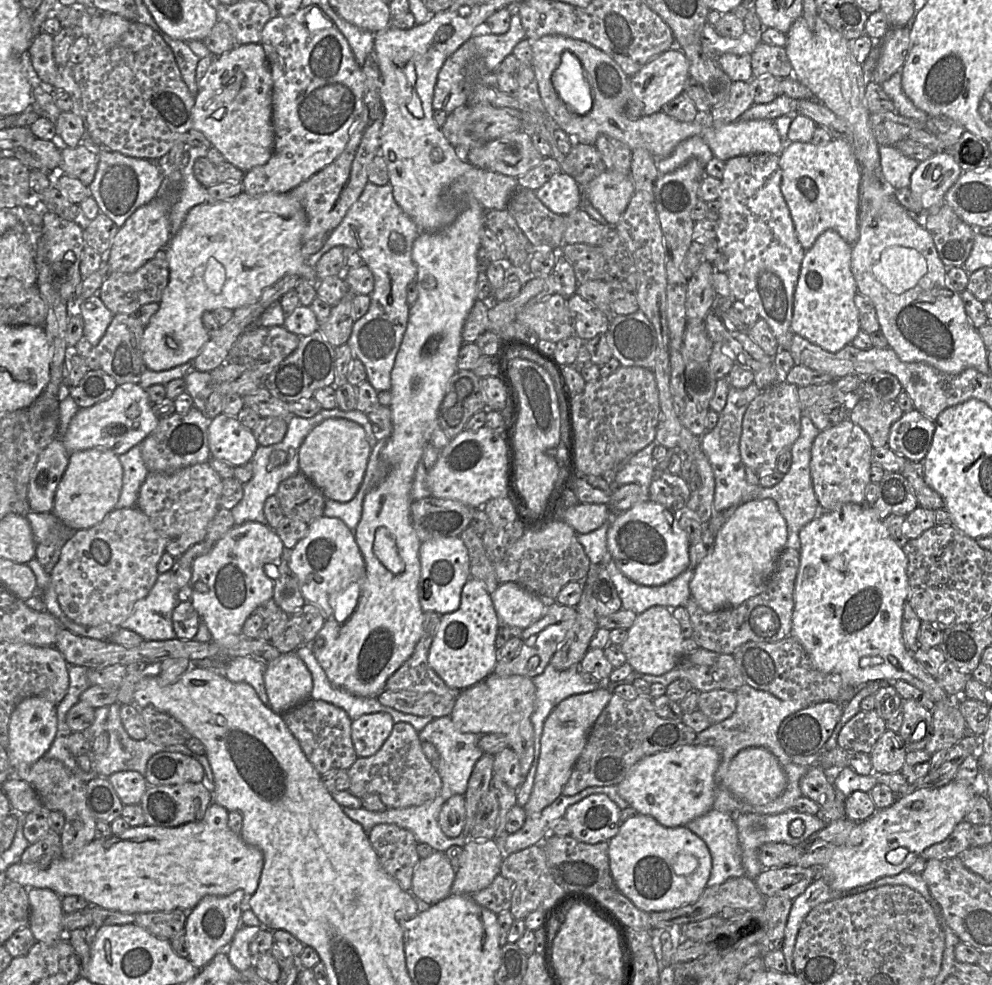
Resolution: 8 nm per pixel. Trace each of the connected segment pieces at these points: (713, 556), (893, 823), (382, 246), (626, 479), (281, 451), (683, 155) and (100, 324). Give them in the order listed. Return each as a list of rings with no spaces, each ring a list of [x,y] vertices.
[[[752,500],[737,506],[715,536],[711,551],[694,569],[689,583],[691,597],[705,612],[712,613],[739,606],[762,593],[786,542],[786,521],[774,500]]]
[[[952,780],[941,787],[919,788],[898,797],[889,807],[877,809],[868,819],[857,823],[846,841],[836,847],[828,862],[818,869],[818,874],[832,890],[848,891],[884,876],[897,875],[908,870],[926,848],[947,838],[966,817],[975,793],[972,783]]]
[[[368,182],[339,225],[330,232],[322,248],[306,259],[309,266],[315,267],[331,248],[344,246],[354,249],[372,272],[374,289],[370,294],[369,309],[354,322],[347,344],[353,358],[364,364],[367,381],[378,392],[391,388],[391,372],[411,308],[407,302],[406,288],[417,275],[417,267],[412,260],[412,247],[420,232],[413,220],[396,203],[390,184],[378,186]]]
[[[656,441],[651,442],[618,467],[611,475],[615,485],[638,484],[643,489],[643,499],[648,500],[648,489],[655,472],[652,455],[655,446]]]
[[[339,408],[332,410],[321,409],[319,413],[311,418],[301,418],[296,415],[288,419],[287,432],[277,444],[270,446],[258,446],[251,460],[253,464],[253,476],[243,486],[243,496],[241,500],[231,509],[236,525],[241,525],[247,521],[254,521],[269,526],[264,515],[264,504],[268,497],[275,495],[279,484],[287,478],[300,472],[299,469],[299,448],[306,436],[318,424],[329,418],[343,418],[354,421],[363,427],[368,442],[373,447],[377,440],[372,430],[372,424],[363,413],[358,410],[342,411]]]
[[[695,135],[679,143],[669,156],[659,158],[657,167],[660,174],[667,174],[679,168],[688,159],[695,158],[704,169],[713,157],[714,154],[704,138]]]
[[[99,295],[91,296],[82,303],[71,301],[71,313],[79,313],[84,322],[83,336],[93,347],[104,336],[114,314],[104,305]]]

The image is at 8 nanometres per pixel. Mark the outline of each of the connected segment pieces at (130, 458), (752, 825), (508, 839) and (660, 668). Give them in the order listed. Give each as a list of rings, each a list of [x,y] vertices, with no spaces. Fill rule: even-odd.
[[[136,445],[118,456],[123,468],[122,488],[114,509],[135,507],[140,487],[149,471],[144,464],[141,445]]]
[[[793,809],[778,814],[735,814],[735,821],[738,829],[738,841],[741,849],[742,865],[745,875],[750,879],[755,879],[763,869],[758,858],[758,852],[763,844],[770,842],[782,842],[797,846],[806,840],[813,833],[825,827],[825,822],[817,817],[816,814],[801,813]],[[800,819],[804,824],[804,832],[799,837],[792,837],[789,833],[789,826],[793,820]]]
[[[617,786],[588,787],[572,796],[560,795],[542,811],[526,816],[520,830],[505,837],[504,854],[510,855],[527,847],[540,844],[551,833],[553,825],[564,818],[567,808],[591,794],[605,794],[622,810],[629,804],[618,795]]]
[[[652,606],[638,614],[633,625],[628,629],[621,649],[626,662],[634,672],[660,676],[672,670],[684,653],[681,627],[672,616],[672,610],[664,606]]]

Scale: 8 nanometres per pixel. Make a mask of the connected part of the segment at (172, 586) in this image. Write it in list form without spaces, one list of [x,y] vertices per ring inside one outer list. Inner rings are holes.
[[[170,571],[160,573],[148,595],[135,603],[131,614],[118,627],[136,632],[145,641],[176,639],[172,623],[172,613],[177,604],[180,603],[177,597],[179,589],[176,579]]]

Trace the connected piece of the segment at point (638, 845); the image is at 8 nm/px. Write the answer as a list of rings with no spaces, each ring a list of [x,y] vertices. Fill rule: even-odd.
[[[637,814],[621,823],[618,833],[608,841],[608,845],[609,867],[615,885],[644,912],[673,910],[694,903],[707,887],[712,868],[710,852],[705,842],[686,826],[665,827],[651,816]],[[683,853],[691,854],[698,860],[698,866],[689,875],[678,874],[675,870],[676,859]]]

